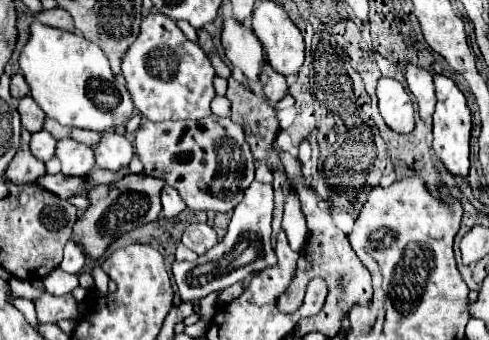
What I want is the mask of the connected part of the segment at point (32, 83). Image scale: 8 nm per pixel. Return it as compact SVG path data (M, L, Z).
M34 22L18 56L18 64L34 102L48 118L54 118L64 126L104 132L126 124L134 114L132 98L120 96L116 76L110 74L110 64L102 48L82 36Z

